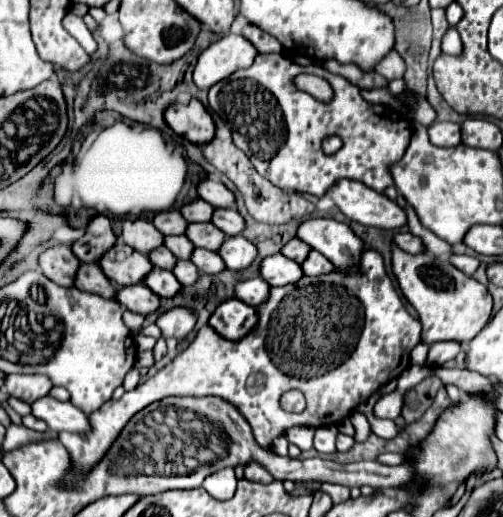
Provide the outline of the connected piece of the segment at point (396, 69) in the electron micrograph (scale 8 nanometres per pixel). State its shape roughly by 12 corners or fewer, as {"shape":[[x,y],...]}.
{"shape":[[397,52],[375,68],[387,80],[405,76],[405,60]]}

